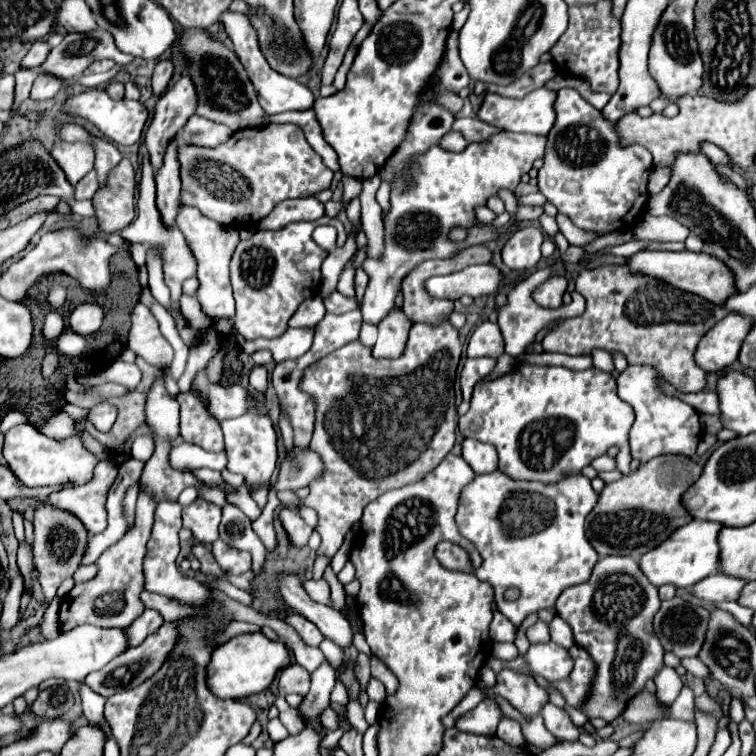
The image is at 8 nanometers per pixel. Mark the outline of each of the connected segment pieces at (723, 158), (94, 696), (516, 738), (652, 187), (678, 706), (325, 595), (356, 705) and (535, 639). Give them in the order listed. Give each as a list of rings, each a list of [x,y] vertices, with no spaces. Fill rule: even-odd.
[[[704,143],[704,145],[702,145],[702,153],[704,153],[716,167],[718,167],[718,165],[733,167],[733,164],[728,159],[726,153],[724,153],[720,147],[712,145],[712,143]]]
[[[80,685],[80,699],[82,699],[82,709],[84,709],[84,715],[90,723],[102,723],[102,717],[104,717],[104,703],[106,699],[100,697],[98,693],[92,693],[92,689],[88,689],[88,685]]]
[[[502,717],[500,725],[498,725],[498,737],[502,741],[508,741],[510,745],[516,745],[516,747],[524,745],[524,735],[520,731],[520,723],[510,717]]]
[[[655,167],[649,175],[647,189],[649,194],[659,193],[670,180],[669,167]]]
[[[684,685],[677,699],[669,707],[667,717],[694,721],[694,700],[693,692],[689,687]]]
[[[310,579],[310,581],[306,581],[306,583],[304,583],[304,589],[310,593],[310,597],[312,597],[314,601],[318,601],[318,603],[322,603],[322,605],[332,607],[330,587],[328,587],[328,583],[326,583],[324,579],[320,579],[320,581]]]
[[[357,699],[349,700],[347,704],[347,717],[349,722],[359,733],[364,733],[369,725],[364,719],[364,711]]]
[[[536,621],[536,625],[534,627],[530,627],[528,631],[526,631],[526,635],[528,635],[528,639],[530,639],[530,643],[542,643],[542,641],[550,641],[550,633],[548,633],[548,625],[544,623],[544,621]]]

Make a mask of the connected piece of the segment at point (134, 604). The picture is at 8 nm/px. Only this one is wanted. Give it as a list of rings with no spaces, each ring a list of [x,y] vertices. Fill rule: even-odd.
[[[138,495],[136,503],[136,523],[134,527],[96,561],[98,573],[94,579],[74,585],[74,589],[60,603],[60,631],[70,631],[78,625],[90,623],[96,627],[128,627],[140,613],[144,605],[140,601],[140,591],[144,591],[144,571],[142,561],[146,555],[146,541],[150,539],[150,529],[154,521],[156,503],[146,495]]]

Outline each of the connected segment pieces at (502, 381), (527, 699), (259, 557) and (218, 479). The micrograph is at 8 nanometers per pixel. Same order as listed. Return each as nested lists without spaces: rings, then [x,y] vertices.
[[[514,365],[512,373],[490,381],[478,381],[472,393],[470,411],[460,417],[458,429],[464,437],[474,437],[482,443],[490,443],[498,451],[498,469],[514,481],[540,481],[556,483],[566,475],[580,473],[592,459],[604,455],[612,445],[618,445],[624,453],[624,476],[631,473],[632,456],[628,431],[634,422],[634,411],[616,393],[616,379],[590,367],[586,371],[572,371],[558,365]]]
[[[502,669],[498,673],[498,683],[492,689],[484,691],[488,697],[502,695],[526,717],[532,717],[542,711],[548,701],[546,689],[542,689],[534,677],[524,677],[524,673],[512,673],[512,669]]]
[[[226,505],[220,523],[220,539],[236,549],[246,549],[252,553],[252,571],[260,571],[264,557],[266,557],[266,547],[260,541],[260,537],[252,531],[252,521],[232,505]]]
[[[201,468],[193,471],[193,474],[201,482],[216,485],[217,487],[220,487],[220,489],[232,489],[232,491],[234,490],[234,487],[224,482],[219,471]]]

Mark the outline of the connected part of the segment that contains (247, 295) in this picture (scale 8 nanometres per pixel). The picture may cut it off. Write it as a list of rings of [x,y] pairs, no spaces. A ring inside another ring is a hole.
[[[322,217],[318,221],[298,221],[292,225],[286,225],[280,231],[256,231],[250,239],[240,241],[232,253],[230,261],[230,277],[232,277],[232,287],[234,287],[234,299],[236,299],[236,317],[234,317],[234,327],[244,339],[258,339],[258,337],[280,337],[288,329],[288,319],[296,313],[298,305],[320,293],[320,265],[326,259],[328,251],[322,249],[318,243],[312,239],[312,231],[318,225],[332,225],[338,231],[338,247],[346,243],[346,229],[338,219]]]

